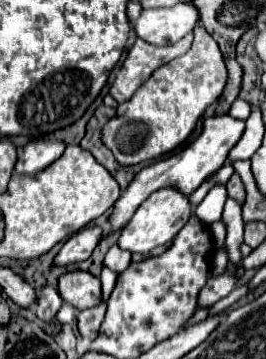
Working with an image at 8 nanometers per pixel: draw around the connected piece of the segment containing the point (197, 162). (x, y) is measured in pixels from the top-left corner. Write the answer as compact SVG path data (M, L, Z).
M214 115L204 118L203 131L201 135L189 143L181 153L175 153L171 157L165 157L161 161L155 161L149 167L143 167L133 181L129 183L129 187L121 193L121 197L115 201L113 211L109 215L109 223L111 229L109 233L115 233L119 229L123 229L123 225L127 225L127 221L131 219L131 215L135 213L135 209L155 191L165 189L165 187L175 187L179 189L183 195L191 195L211 173L219 171L227 159L227 153L233 149L233 145L241 139L245 131L245 121L233 119L231 115Z

